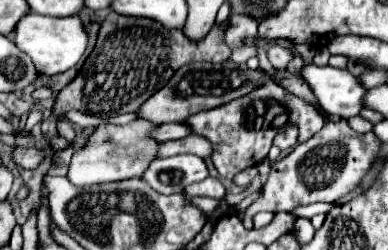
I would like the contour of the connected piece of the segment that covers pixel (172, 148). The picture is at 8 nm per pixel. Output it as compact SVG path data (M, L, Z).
M194 134L194 136L188 136L188 138L164 142L160 146L160 158L176 156L176 154L196 154L196 156L202 156L202 158L210 158L212 156L212 142L204 136Z

